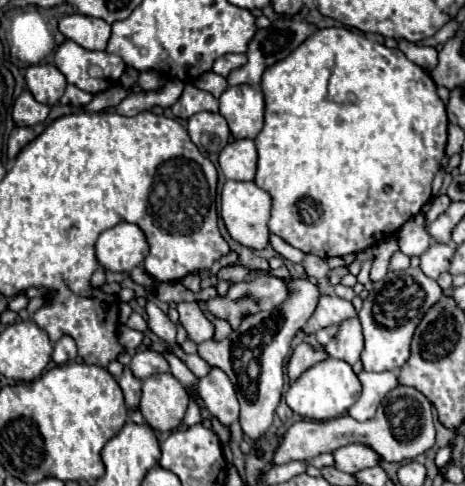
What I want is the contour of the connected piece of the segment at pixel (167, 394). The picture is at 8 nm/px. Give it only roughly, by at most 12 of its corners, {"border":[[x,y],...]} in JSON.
{"border":[[170,373],[142,381],[140,413],[154,431],[180,427],[186,387]]}

